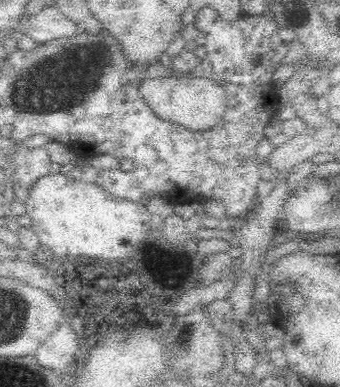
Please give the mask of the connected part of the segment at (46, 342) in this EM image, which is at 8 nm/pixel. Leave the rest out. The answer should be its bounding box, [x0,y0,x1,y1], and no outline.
[34,324,78,368]

